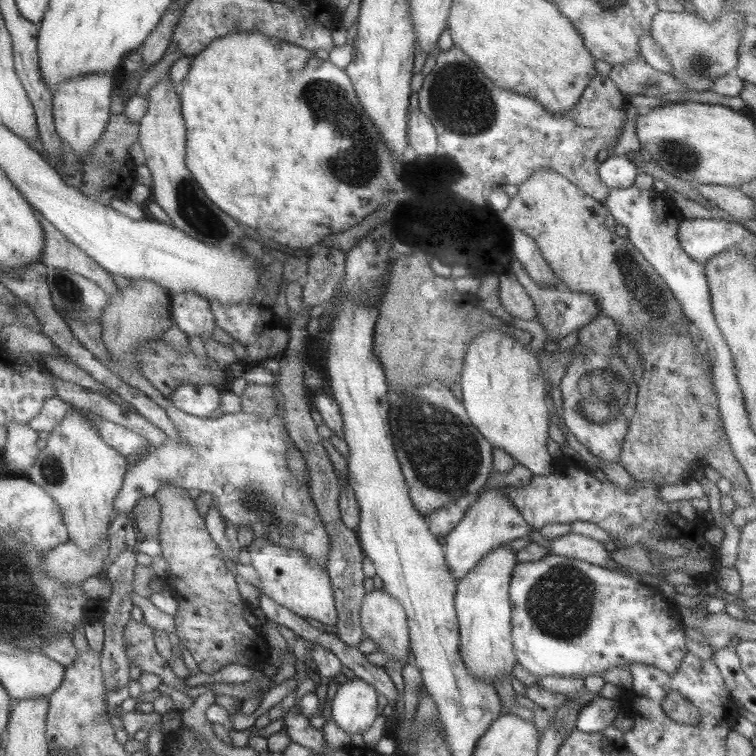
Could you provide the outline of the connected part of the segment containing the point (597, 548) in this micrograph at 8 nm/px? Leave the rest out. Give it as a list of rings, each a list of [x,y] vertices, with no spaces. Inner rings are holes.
[[[573,532],[550,540],[552,553],[586,561],[609,569],[617,569],[618,563],[611,557],[606,544]]]

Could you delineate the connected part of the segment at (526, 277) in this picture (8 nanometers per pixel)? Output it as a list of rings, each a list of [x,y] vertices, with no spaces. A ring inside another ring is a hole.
[[[517,260],[512,262],[512,272],[517,277],[518,282],[523,286],[534,303],[537,312],[537,318],[545,332],[549,336],[554,336],[558,340],[579,331],[583,326],[592,322],[599,315],[599,306],[596,299],[590,296],[584,296],[580,292],[570,291],[569,289],[558,288],[540,288],[530,275],[525,271],[524,266]]]

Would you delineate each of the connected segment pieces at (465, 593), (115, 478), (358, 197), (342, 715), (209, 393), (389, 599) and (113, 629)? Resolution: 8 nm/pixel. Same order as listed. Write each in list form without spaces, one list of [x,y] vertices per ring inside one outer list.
[[[510,543],[489,552],[476,568],[458,580],[455,607],[459,622],[459,653],[464,664],[486,682],[511,674],[517,658],[512,638],[512,603],[509,584],[516,563],[516,552],[510,550]]]
[[[72,407],[50,432],[46,447],[39,451],[28,478],[42,487],[61,508],[69,540],[93,552],[109,534],[114,499],[129,469],[127,457],[104,442],[89,418],[90,410]]]
[[[233,32],[228,36],[221,36],[214,40],[210,46],[207,46],[202,52],[195,54],[191,57],[191,67],[187,72],[187,75],[183,78],[181,82],[181,88],[179,97],[181,98],[181,107],[182,114],[185,120],[185,129],[186,129],[186,144],[187,144],[187,155],[186,155],[186,164],[188,170],[194,175],[196,182],[202,187],[202,190],[207,194],[207,197],[218,207],[220,210],[223,210],[236,222],[240,222],[248,228],[254,228],[254,230],[259,233],[259,235],[275,240],[278,244],[288,246],[294,250],[298,249],[308,249],[315,248],[319,245],[322,239],[327,236],[343,233],[352,227],[357,226],[363,221],[368,215],[371,215],[374,211],[385,207],[388,204],[390,198],[402,202],[402,200],[408,200],[408,196],[412,196],[412,192],[406,190],[404,182],[400,180],[400,177],[397,175],[397,170],[394,170],[398,166],[398,161],[394,158],[390,149],[384,144],[382,136],[378,134],[379,130],[376,130],[373,120],[367,115],[367,112],[363,110],[362,103],[359,102],[357,92],[355,91],[354,85],[352,84],[351,78],[348,76],[348,73],[343,68],[338,68],[333,62],[328,60],[322,60],[316,56],[316,52],[311,50],[306,50],[296,44],[290,44],[285,40],[277,40],[277,38],[270,38],[266,36],[263,32]]]
[[[360,678],[349,679],[338,688],[329,711],[330,718],[348,735],[372,732],[378,716],[377,690]]]
[[[184,384],[171,393],[171,402],[176,408],[197,416],[210,418],[210,414],[221,406],[221,390],[213,385]]]
[[[384,588],[364,595],[361,621],[365,636],[380,645],[380,652],[388,652],[388,662],[406,659],[411,638],[405,608]]]
[[[125,550],[121,552],[108,568],[107,578],[112,583],[112,594],[108,599],[106,614],[104,614],[105,639],[103,649],[101,650],[101,669],[103,672],[103,681],[106,690],[112,690],[119,686],[127,686],[130,682],[130,660],[127,657],[125,648],[125,628],[131,619],[130,612],[134,605],[132,604],[133,582],[135,579],[135,568],[137,551]]]

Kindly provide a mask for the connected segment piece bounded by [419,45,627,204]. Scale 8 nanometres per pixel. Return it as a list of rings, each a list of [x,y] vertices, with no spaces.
[[[452,45],[448,50],[443,50],[438,55],[437,63],[434,68],[426,75],[423,87],[419,91],[419,109],[432,121],[437,132],[437,139],[440,149],[448,157],[452,158],[454,162],[460,167],[460,170],[472,178],[482,180],[484,186],[505,185],[505,184],[517,184],[520,185],[526,182],[539,168],[551,168],[552,170],[559,172],[562,176],[565,176],[570,182],[574,183],[578,188],[582,189],[588,196],[600,201],[604,204],[609,195],[609,186],[606,186],[602,182],[599,175],[598,154],[602,150],[606,150],[608,154],[612,154],[614,147],[618,143],[621,136],[621,130],[625,124],[626,117],[625,111],[626,97],[622,94],[622,91],[618,88],[618,85],[607,75],[597,75],[592,79],[592,82],[585,88],[582,93],[581,99],[575,104],[574,108],[566,111],[565,113],[551,113],[547,111],[539,102],[536,102],[529,96],[512,92],[494,84],[490,80],[485,72],[470,58],[467,54],[461,50],[460,47]]]

